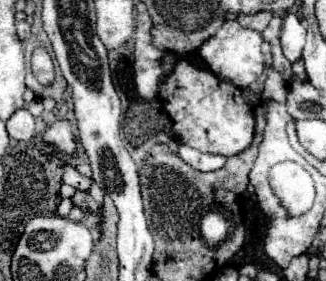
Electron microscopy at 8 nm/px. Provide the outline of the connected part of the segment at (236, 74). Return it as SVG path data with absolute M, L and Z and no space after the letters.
M226 20L224 26L218 30L218 34L212 36L206 44L202 44L198 54L202 56L202 60L206 60L206 64L210 66L210 70L216 76L220 76L222 80L228 80L240 88L248 88L264 72L264 56L260 50L262 42L264 42L264 38L260 32L242 26L238 20Z

